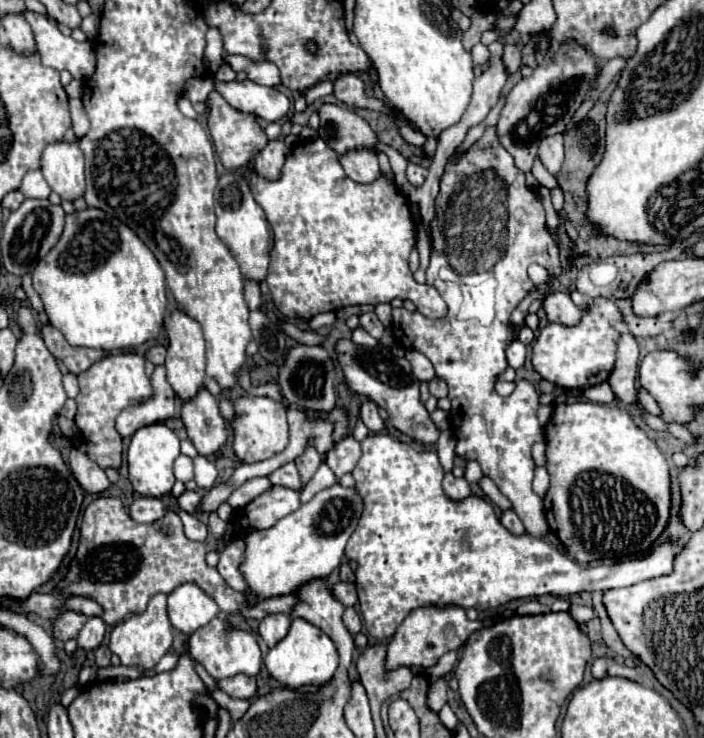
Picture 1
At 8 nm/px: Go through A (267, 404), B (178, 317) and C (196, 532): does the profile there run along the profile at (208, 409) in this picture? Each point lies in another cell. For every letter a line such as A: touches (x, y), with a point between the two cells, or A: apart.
A: touches (231, 432)
B: touches (193, 395)
C: apart

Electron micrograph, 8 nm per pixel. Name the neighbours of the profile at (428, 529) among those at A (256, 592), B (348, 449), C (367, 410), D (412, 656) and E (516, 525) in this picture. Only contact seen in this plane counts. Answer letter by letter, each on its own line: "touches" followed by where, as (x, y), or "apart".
A: touches (358, 519)
B: touches (358, 458)
C: touches (378, 431)
D: touches (425, 605)
E: touches (510, 531)

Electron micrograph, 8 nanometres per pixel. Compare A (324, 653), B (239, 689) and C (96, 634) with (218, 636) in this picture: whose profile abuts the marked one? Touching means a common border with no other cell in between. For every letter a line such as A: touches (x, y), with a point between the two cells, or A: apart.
A: touches (263, 659)
B: touches (237, 675)
C: apart

